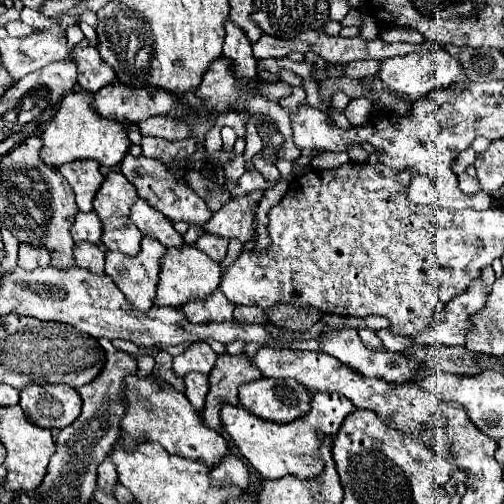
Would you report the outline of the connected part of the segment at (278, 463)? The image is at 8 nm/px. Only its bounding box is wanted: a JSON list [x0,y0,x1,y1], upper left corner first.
[220,393,356,479]

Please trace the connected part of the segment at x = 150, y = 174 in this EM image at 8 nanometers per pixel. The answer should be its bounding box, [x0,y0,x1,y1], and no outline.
[120,153,212,225]

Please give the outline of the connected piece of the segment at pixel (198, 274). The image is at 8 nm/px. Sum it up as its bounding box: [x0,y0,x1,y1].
[154,245,220,307]

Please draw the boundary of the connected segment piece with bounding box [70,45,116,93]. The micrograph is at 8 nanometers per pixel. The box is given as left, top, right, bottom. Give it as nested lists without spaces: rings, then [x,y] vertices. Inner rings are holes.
[[[94,45],[80,49],[76,47],[70,55],[70,59],[76,63],[78,67],[78,85],[84,91],[96,93],[98,89],[102,89],[104,85],[110,85],[116,81],[114,77],[114,69],[110,69],[110,65],[106,65],[100,55],[98,49]]]

